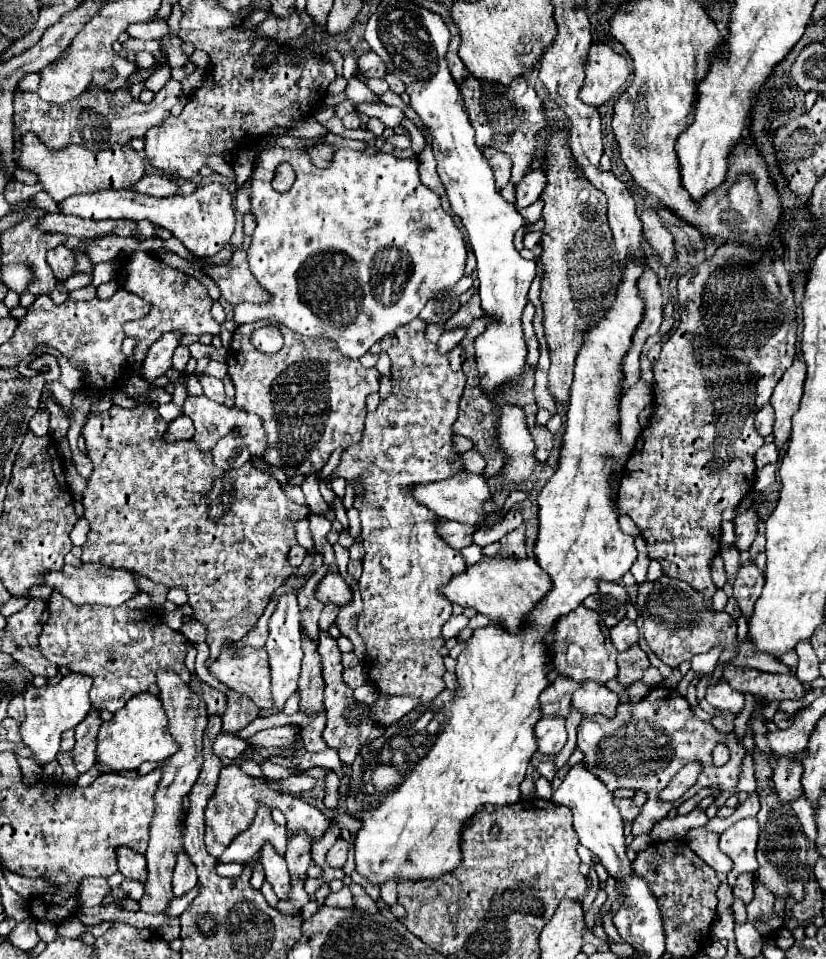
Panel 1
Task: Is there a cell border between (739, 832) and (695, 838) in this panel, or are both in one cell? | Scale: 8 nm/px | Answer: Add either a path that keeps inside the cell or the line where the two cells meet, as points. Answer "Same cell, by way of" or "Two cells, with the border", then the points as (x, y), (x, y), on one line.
Two cells, with the border (720, 835), (718, 843), (719, 848), (725, 854), (727, 854), (729, 858), (731, 858), (734, 864), (733, 871), (728, 875)

